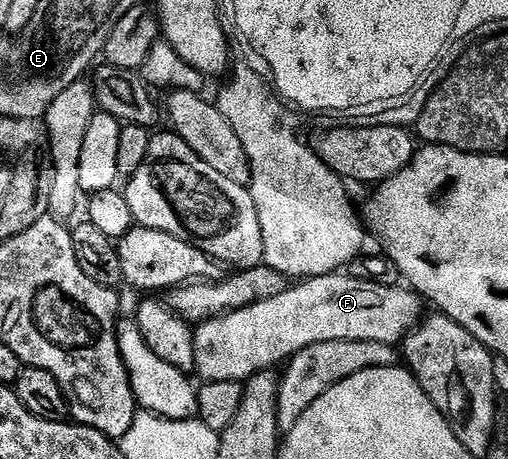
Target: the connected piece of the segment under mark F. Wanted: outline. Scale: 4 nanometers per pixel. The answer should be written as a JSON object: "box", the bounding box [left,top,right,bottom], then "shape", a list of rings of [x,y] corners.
{"box":[194,273,424,383],"shape":[[[349,273],[317,275],[314,279],[295,282],[280,297],[248,305],[244,309],[215,315],[212,319],[199,322],[194,333],[194,370],[199,380],[236,381],[242,383],[252,376],[285,364],[300,349],[308,345],[320,345],[322,341],[380,341],[398,345],[424,318],[424,300],[417,291],[399,285],[372,285],[368,281],[356,281]]]}

